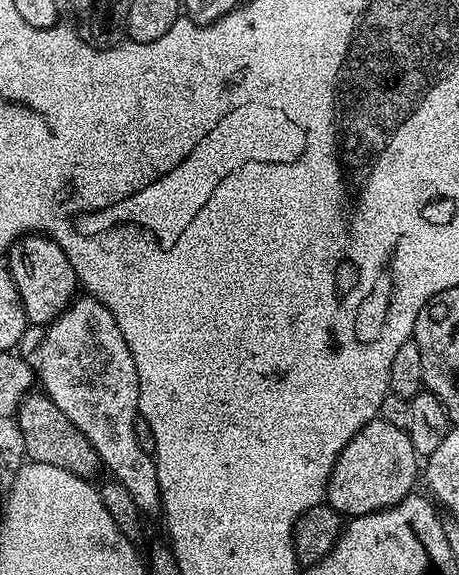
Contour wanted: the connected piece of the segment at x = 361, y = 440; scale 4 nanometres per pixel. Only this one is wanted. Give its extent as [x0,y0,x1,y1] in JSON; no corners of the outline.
[325,416,419,516]

